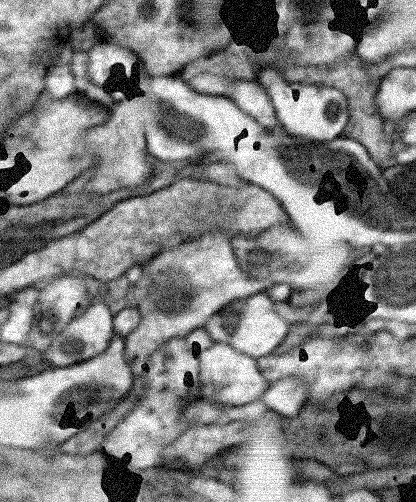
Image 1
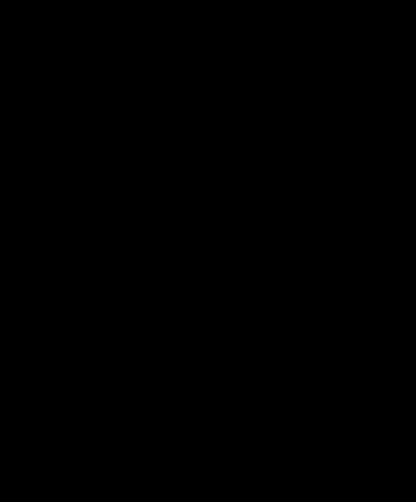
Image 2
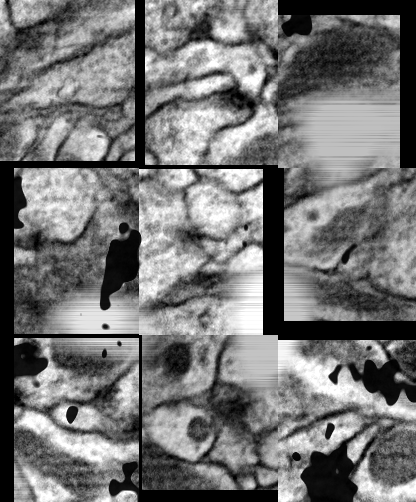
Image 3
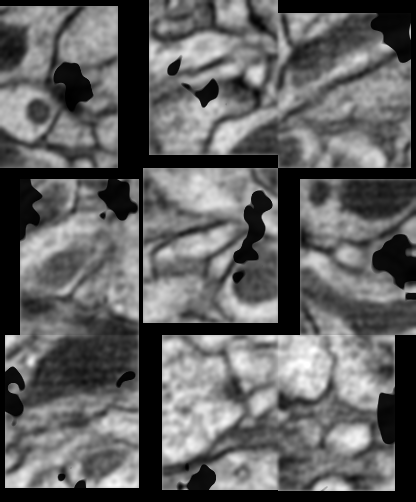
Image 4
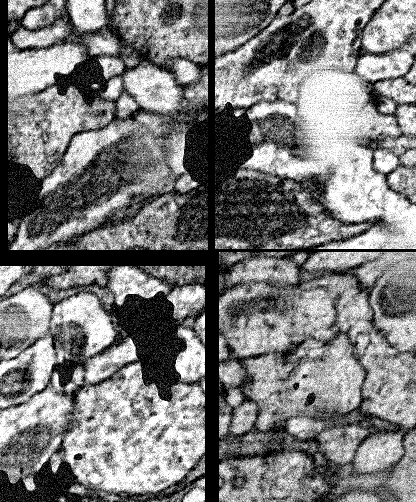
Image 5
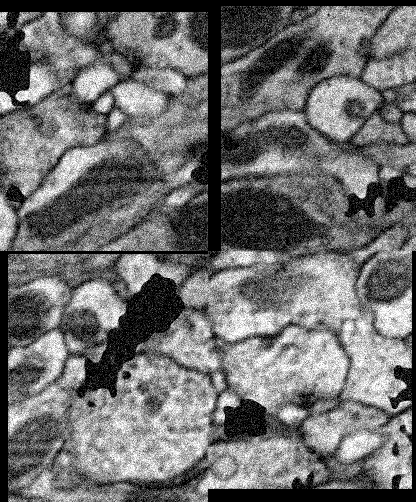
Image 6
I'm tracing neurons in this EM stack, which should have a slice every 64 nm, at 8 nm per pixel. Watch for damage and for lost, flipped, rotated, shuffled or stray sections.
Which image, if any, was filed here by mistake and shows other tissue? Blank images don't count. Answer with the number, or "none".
none

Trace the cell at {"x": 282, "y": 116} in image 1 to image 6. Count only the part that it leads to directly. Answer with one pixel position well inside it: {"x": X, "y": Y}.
{"x": 338, "y": 107}

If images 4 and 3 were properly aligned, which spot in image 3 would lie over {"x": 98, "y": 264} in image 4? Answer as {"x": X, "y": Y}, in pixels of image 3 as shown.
{"x": 361, "y": 238}

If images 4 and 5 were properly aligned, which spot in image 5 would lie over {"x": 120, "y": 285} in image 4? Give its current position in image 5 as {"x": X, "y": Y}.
{"x": 96, "y": 455}

